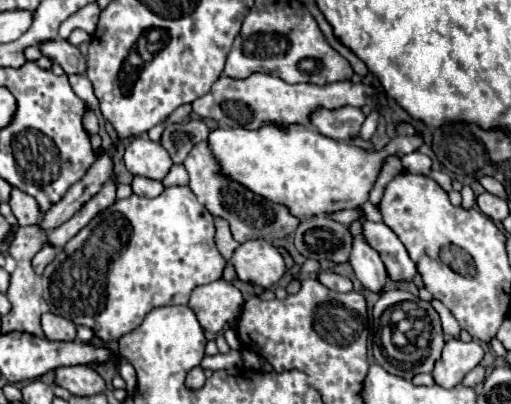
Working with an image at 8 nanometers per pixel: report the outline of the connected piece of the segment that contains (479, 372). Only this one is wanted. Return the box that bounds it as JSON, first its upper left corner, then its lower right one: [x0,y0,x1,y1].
[462,365,486,387]

